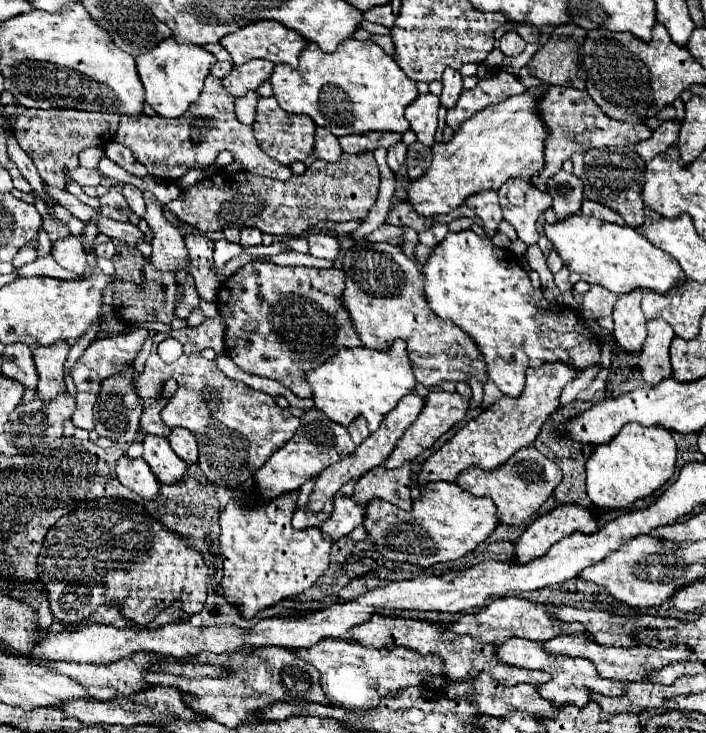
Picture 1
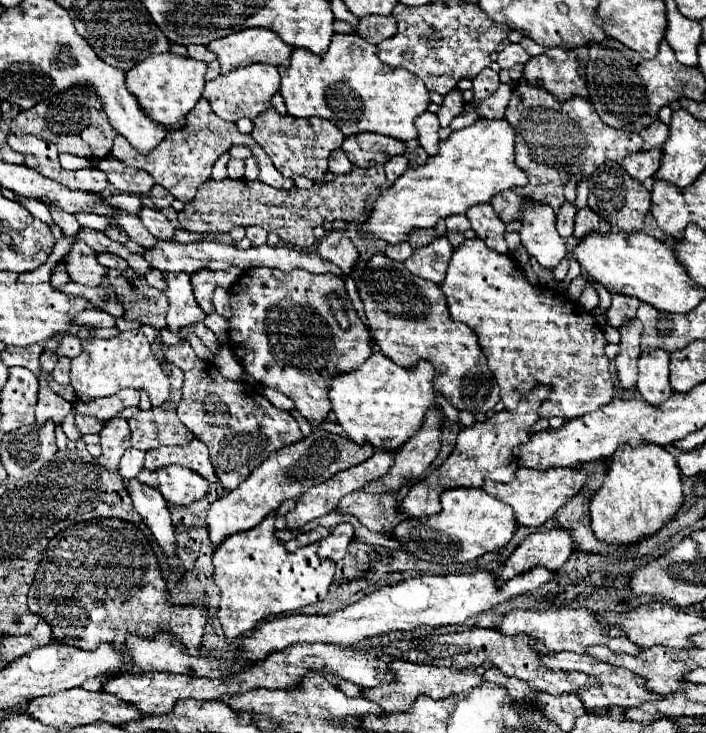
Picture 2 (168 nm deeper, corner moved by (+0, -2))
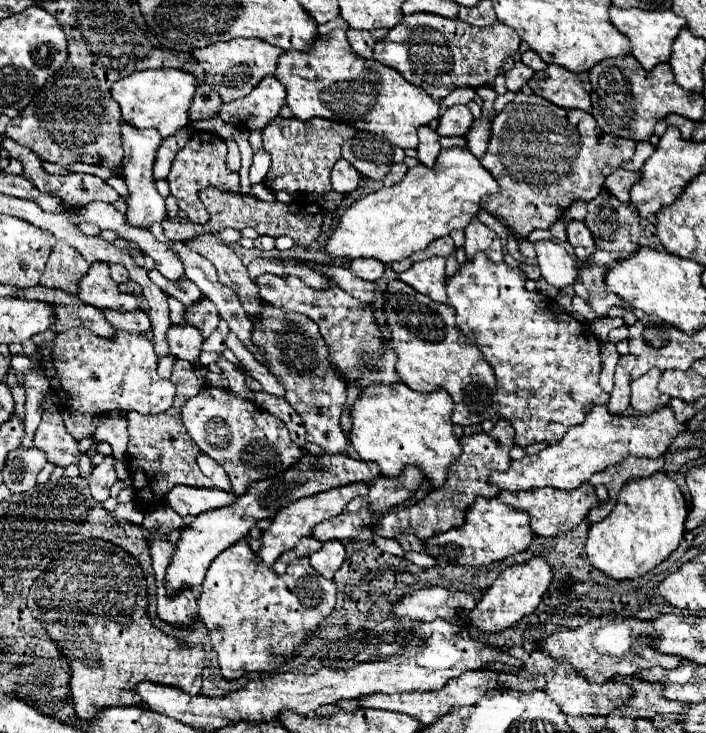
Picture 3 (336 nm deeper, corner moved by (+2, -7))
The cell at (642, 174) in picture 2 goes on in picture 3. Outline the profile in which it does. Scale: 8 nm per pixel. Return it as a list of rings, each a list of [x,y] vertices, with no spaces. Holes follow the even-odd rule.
[[[618,168],[616,172],[612,172],[606,182],[604,188],[608,188],[612,194],[616,194],[618,200],[628,202],[630,200],[630,188],[640,180],[640,172],[632,172],[632,170],[624,170]]]

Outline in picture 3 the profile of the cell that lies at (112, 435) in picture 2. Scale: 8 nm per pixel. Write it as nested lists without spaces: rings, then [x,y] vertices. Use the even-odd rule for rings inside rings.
[[[106,456],[102,464],[98,464],[98,466],[92,468],[92,474],[90,474],[90,478],[88,478],[90,494],[92,494],[96,500],[100,500],[100,502],[110,496],[112,484],[118,482],[114,464],[116,464],[116,458],[114,458],[114,456]]]

